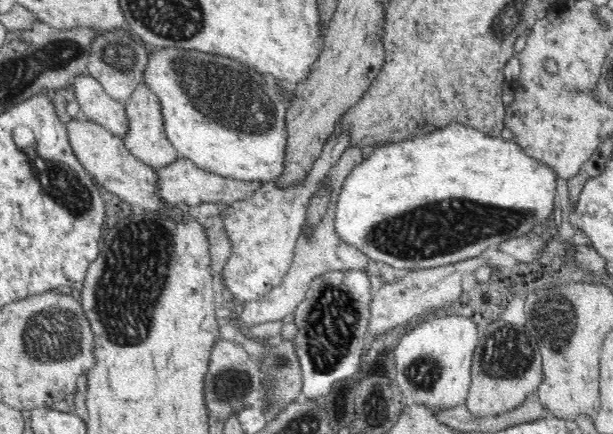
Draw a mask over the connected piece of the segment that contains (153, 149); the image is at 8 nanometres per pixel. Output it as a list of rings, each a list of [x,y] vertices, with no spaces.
[[[142,82],[136,86],[130,98],[124,102],[125,113],[128,119],[128,132],[125,134],[123,143],[126,148],[140,161],[154,169],[166,167],[176,161],[180,155],[167,139],[165,124],[161,115],[161,108],[158,97],[151,91],[151,88]]]

